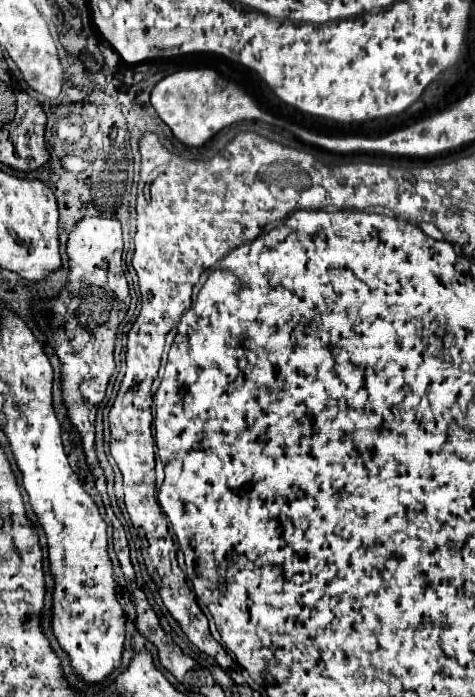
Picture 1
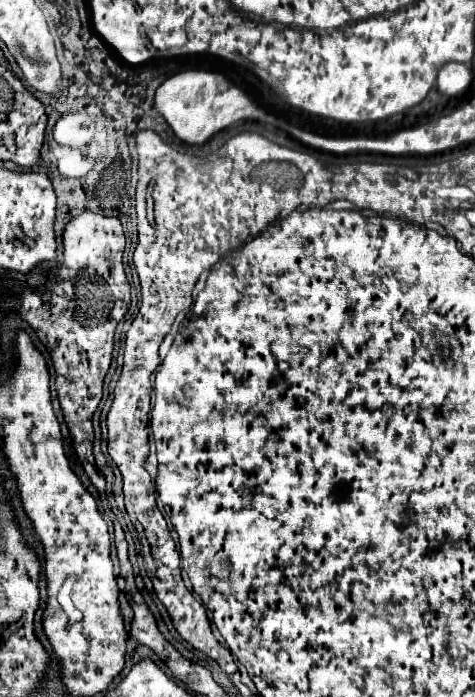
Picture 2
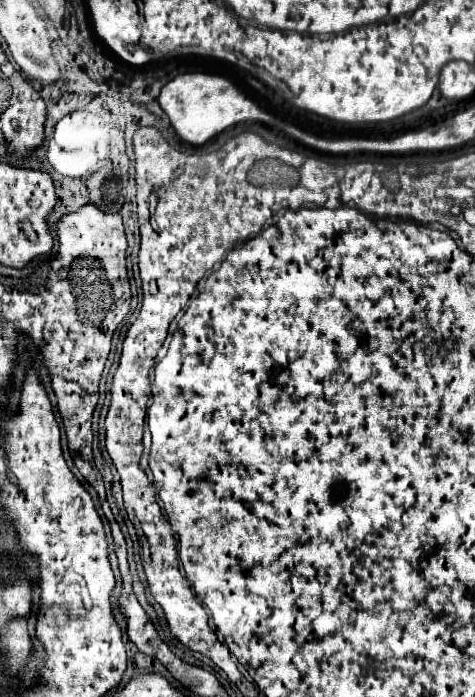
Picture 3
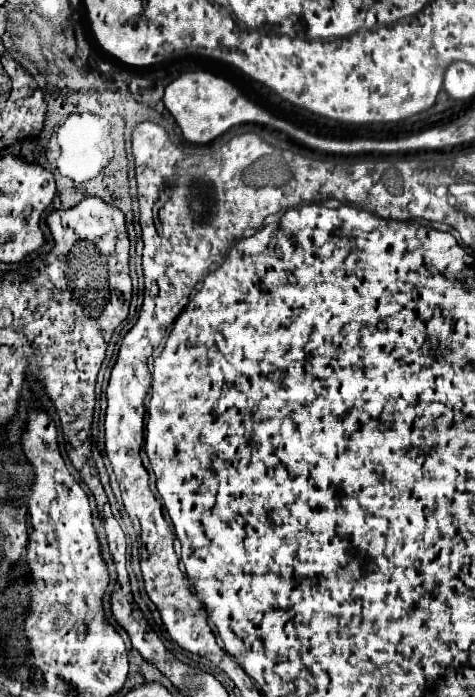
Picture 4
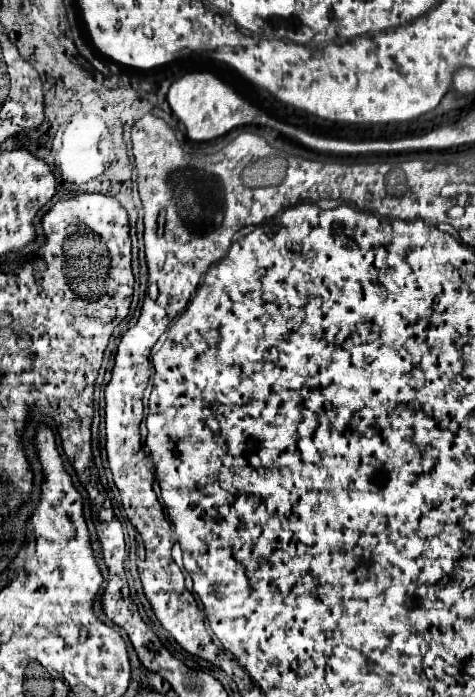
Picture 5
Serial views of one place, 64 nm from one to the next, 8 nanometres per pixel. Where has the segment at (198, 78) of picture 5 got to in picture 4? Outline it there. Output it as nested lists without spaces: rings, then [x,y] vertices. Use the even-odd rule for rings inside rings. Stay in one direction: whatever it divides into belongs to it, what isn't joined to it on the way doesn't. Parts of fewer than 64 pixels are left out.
[[[204,71],[188,72],[170,82],[166,86],[164,104],[182,128],[182,136],[194,144],[208,144],[236,124],[252,122],[270,126],[274,122],[274,116],[270,116],[264,108],[256,106],[248,97],[242,96],[241,91],[231,81]]]

